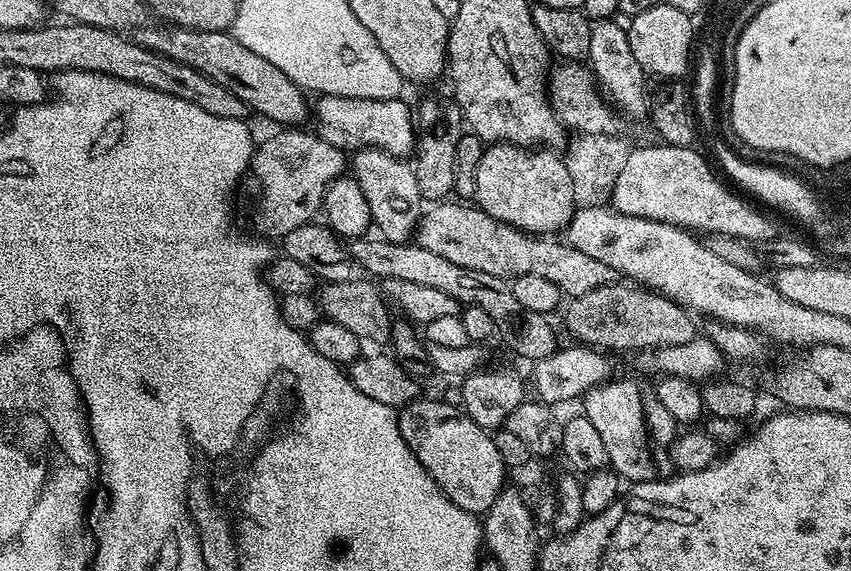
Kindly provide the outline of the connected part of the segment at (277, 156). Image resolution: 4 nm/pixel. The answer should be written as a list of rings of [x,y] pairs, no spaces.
[[[292,126],[287,130],[276,130],[269,140],[264,140],[255,145],[250,165],[251,175],[256,175],[256,184],[260,187],[260,217],[256,224],[268,236],[283,238],[290,234],[290,230],[298,230],[298,226],[313,223],[318,213],[324,207],[326,190],[338,177],[346,172],[345,149],[326,142],[316,135],[315,131],[300,132],[299,127]]]

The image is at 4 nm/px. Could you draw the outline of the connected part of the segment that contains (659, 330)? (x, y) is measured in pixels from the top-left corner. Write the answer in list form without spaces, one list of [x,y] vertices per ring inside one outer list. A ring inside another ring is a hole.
[[[617,282],[573,297],[565,314],[567,330],[583,345],[598,350],[651,350],[664,345],[682,345],[697,337],[693,315],[660,293]]]

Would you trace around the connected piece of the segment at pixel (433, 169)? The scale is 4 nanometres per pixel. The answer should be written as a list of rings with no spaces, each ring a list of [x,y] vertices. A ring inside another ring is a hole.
[[[451,99],[424,100],[414,112],[414,127],[418,133],[414,149],[414,167],[418,190],[425,201],[440,202],[453,195],[455,186],[455,154],[462,133],[460,107]]]

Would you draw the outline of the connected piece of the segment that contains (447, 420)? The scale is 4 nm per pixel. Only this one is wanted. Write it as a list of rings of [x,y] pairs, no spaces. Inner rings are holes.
[[[424,399],[411,400],[399,409],[400,433],[406,446],[412,449],[420,465],[458,507],[473,514],[487,512],[506,487],[506,469],[493,433],[479,428],[456,404]]]

